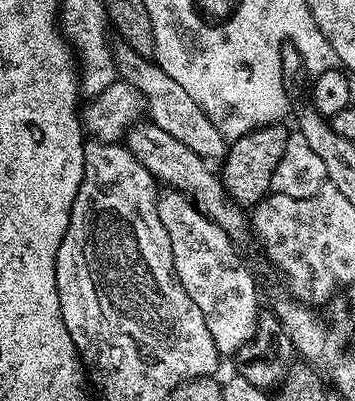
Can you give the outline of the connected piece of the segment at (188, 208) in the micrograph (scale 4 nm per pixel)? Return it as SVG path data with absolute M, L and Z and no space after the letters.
M163 191L158 213L164 230L168 230L168 242L172 242L172 262L180 286L188 290L188 298L192 298L200 314L204 314L204 323L208 326L208 334L212 334L212 342L216 342L219 357L233 357L254 339L258 325L260 307L253 274L234 253L235 241L182 192Z

